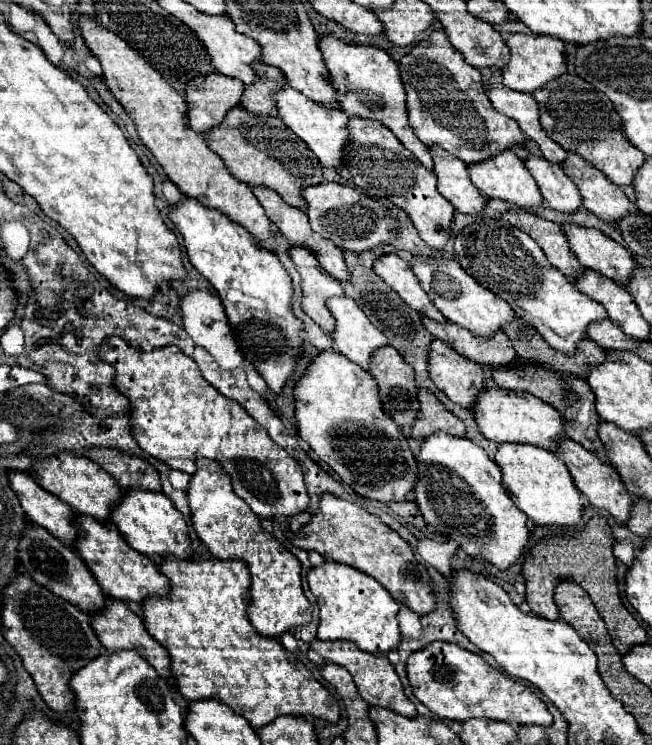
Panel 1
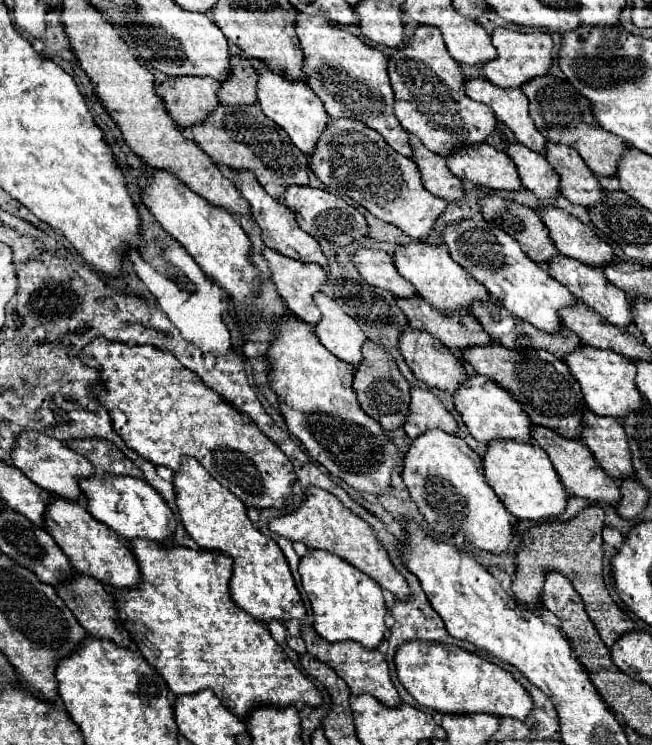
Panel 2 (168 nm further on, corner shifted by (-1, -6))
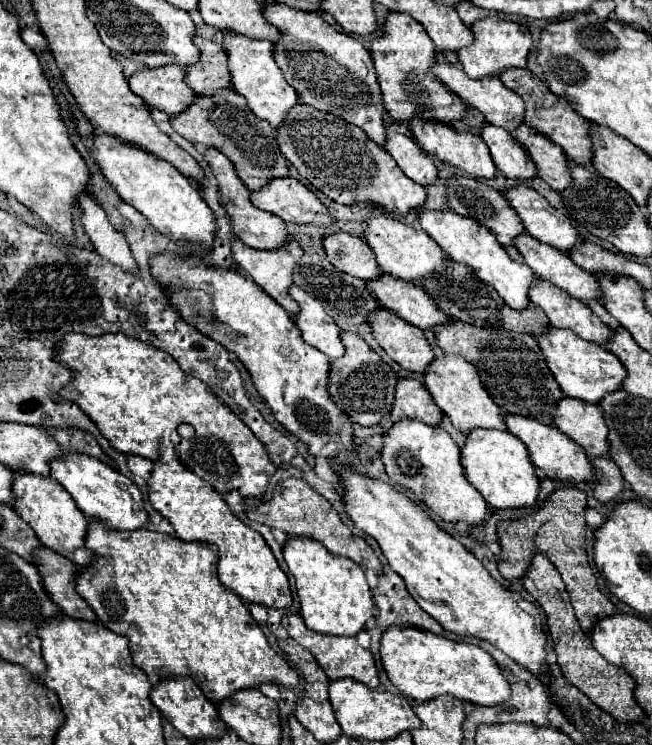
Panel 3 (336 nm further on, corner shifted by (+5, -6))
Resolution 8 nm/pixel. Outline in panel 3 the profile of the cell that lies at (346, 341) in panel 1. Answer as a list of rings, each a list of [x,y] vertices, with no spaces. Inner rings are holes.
[[[292,286],[290,294],[296,298],[296,302],[302,308],[294,316],[294,322],[302,330],[302,338],[308,344],[312,344],[314,348],[318,348],[320,352],[324,352],[330,360],[344,356],[346,348],[340,340],[340,328],[334,322],[334,318],[328,316],[328,312],[322,308],[322,304],[298,286]]]

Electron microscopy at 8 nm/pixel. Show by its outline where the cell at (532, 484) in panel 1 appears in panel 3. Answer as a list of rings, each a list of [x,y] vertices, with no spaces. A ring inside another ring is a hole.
[[[484,428],[470,432],[466,446],[462,448],[462,466],[468,474],[468,482],[484,496],[492,508],[514,510],[536,506],[540,494],[540,478],[528,456],[528,448],[514,434]]]

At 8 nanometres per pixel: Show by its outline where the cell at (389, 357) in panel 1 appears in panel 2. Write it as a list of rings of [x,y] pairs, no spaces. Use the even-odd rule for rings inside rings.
[[[366,340],[366,344],[362,344],[362,356],[364,356],[362,364],[354,366],[354,392],[358,396],[358,404],[366,414],[370,414],[376,422],[380,422],[380,426],[386,432],[396,430],[406,422],[408,416],[410,384],[400,374],[396,362],[382,346]]]

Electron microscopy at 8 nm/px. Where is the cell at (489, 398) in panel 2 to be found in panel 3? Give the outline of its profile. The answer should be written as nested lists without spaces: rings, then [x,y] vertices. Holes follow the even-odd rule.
[[[440,356],[440,358],[436,358],[428,366],[428,370],[424,374],[424,382],[426,382],[426,388],[432,394],[434,402],[442,408],[444,414],[450,416],[456,430],[460,430],[464,434],[468,434],[476,428],[506,430],[504,414],[502,414],[500,406],[486,392],[474,364],[466,362],[464,358],[460,358],[460,356]]]

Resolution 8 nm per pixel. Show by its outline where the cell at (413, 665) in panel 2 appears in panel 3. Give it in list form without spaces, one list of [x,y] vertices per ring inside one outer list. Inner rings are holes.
[[[390,628],[382,636],[380,654],[390,682],[416,702],[448,694],[478,706],[498,706],[512,696],[510,684],[502,676],[494,658],[472,644],[432,636],[428,632],[420,632],[418,628]]]

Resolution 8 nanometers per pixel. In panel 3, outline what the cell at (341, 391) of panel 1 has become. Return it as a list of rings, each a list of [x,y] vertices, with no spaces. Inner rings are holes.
[[[156,256],[152,260],[152,274],[158,276],[158,280],[168,288],[168,296],[172,304],[178,306],[178,312],[184,314],[184,318],[200,332],[208,332],[218,344],[224,344],[228,350],[232,350],[242,364],[248,368],[252,382],[258,390],[258,394],[268,402],[272,408],[274,418],[298,440],[302,440],[308,446],[308,452],[312,456],[324,456],[330,460],[336,460],[342,466],[352,466],[352,462],[358,458],[358,446],[354,442],[354,430],[350,418],[336,406],[332,396],[328,394],[328,374],[330,374],[330,360],[320,350],[312,348],[304,342],[300,328],[292,320],[292,316],[276,302],[272,300],[252,278],[248,278],[244,272],[232,268],[214,268],[206,266],[198,258],[182,258],[182,256]]]

